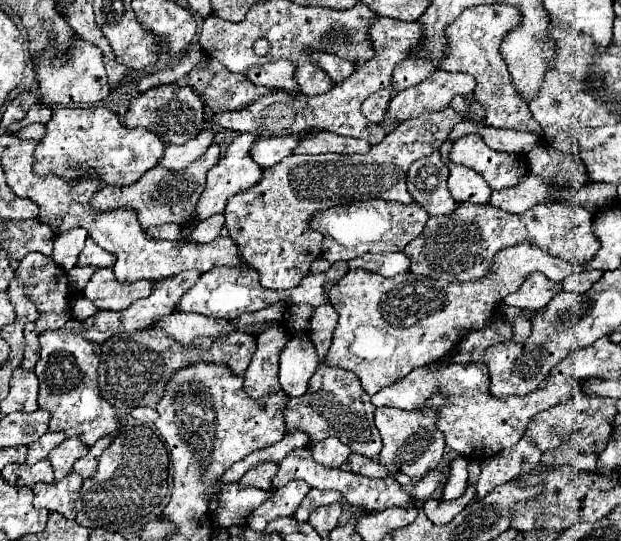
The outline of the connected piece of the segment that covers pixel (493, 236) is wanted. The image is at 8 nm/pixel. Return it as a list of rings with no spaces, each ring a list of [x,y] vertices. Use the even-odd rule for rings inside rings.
[[[459,204],[449,216],[429,218],[429,230],[423,230],[423,234],[409,242],[403,252],[411,260],[413,274],[453,282],[467,282],[483,276],[497,250],[509,248],[523,240],[541,246],[541,250],[545,250],[547,254],[561,256],[575,266],[583,266],[599,248],[599,242],[591,232],[591,218],[593,214],[581,204],[537,204],[523,214],[501,212],[491,204]]]

